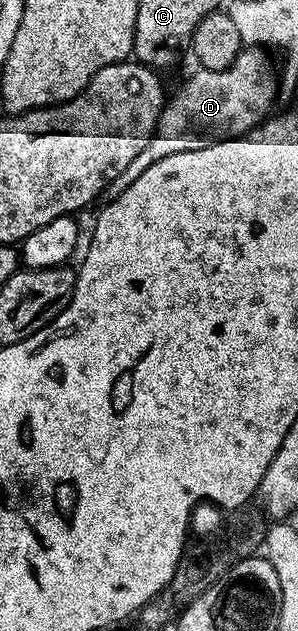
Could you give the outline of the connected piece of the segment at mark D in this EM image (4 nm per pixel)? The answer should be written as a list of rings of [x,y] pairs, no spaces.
[[[245,47],[235,63],[223,71],[194,68],[194,73],[186,79],[181,90],[166,100],[149,145],[139,151],[135,159],[131,159],[127,171],[123,171],[119,179],[109,184],[108,196],[116,199],[123,195],[123,191],[127,191],[127,187],[131,187],[131,183],[135,183],[135,179],[139,179],[147,167],[151,167],[151,163],[159,163],[159,159],[167,159],[167,155],[179,155],[179,151],[199,151],[232,137],[243,137],[256,129],[266,120],[270,112],[268,109],[277,97],[277,77],[273,74],[268,55],[260,48]]]

